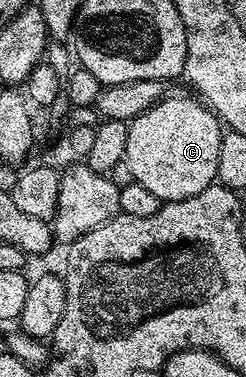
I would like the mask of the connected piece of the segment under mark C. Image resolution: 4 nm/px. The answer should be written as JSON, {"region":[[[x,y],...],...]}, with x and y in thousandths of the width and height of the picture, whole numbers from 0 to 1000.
{"region":[[[691,249],[565,313],[520,321],[504,424],[533,440],[541,485],[614,504],[659,536],[793,525],[882,475],[907,332],[846,276],[764,252]]]}

